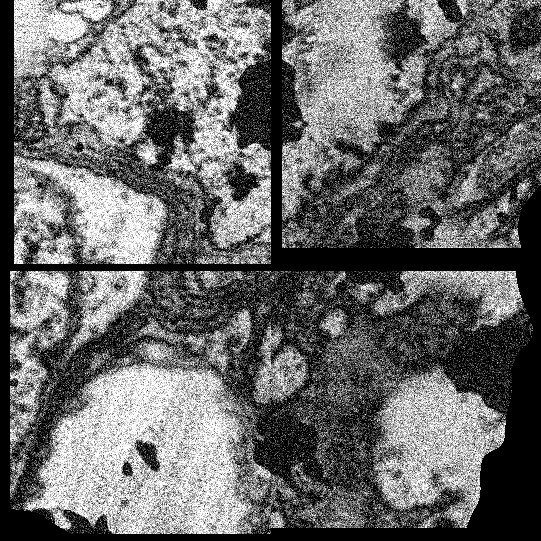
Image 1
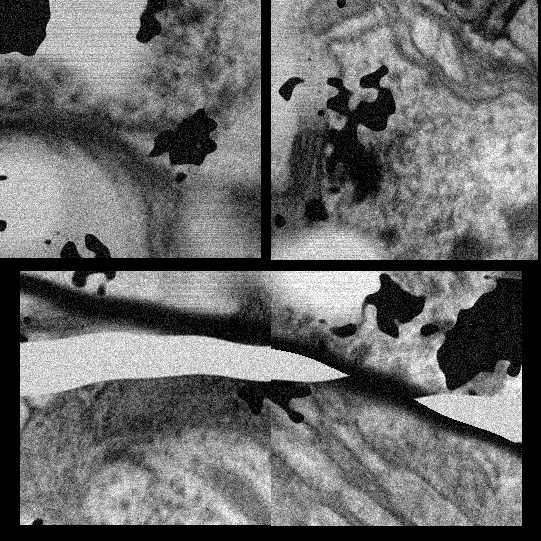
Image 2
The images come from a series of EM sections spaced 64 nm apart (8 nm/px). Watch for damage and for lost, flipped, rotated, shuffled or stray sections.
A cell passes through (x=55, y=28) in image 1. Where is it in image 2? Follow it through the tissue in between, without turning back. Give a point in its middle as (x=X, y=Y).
(x=426, y=31)

